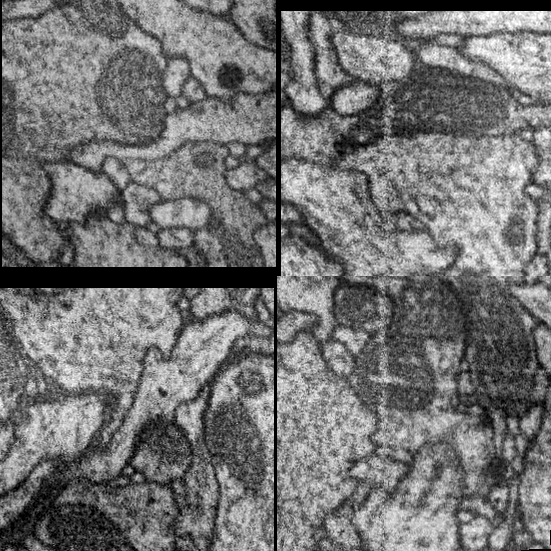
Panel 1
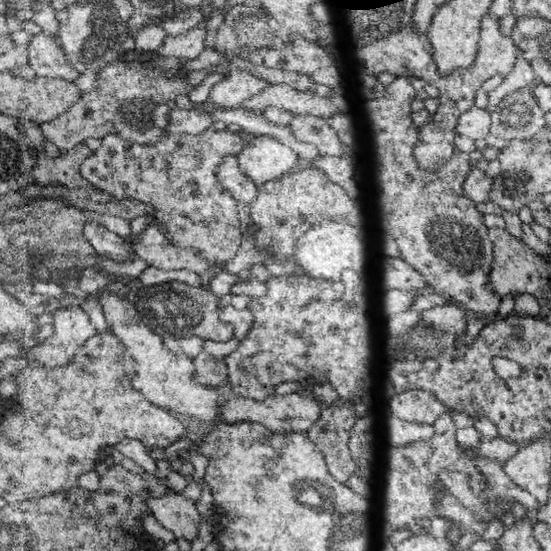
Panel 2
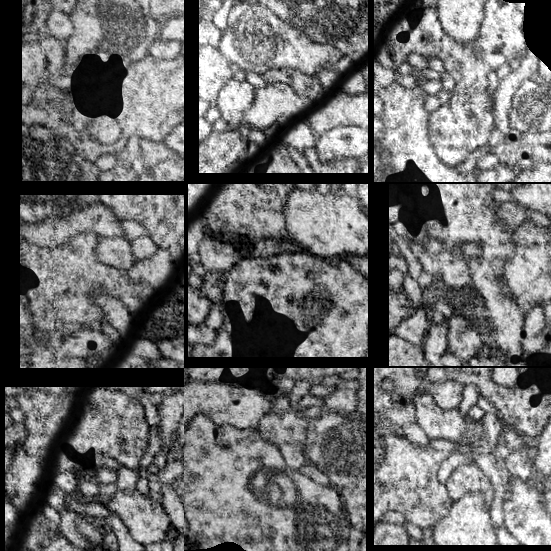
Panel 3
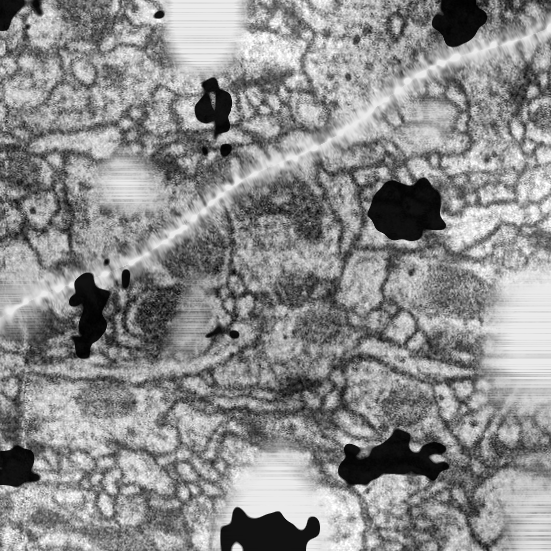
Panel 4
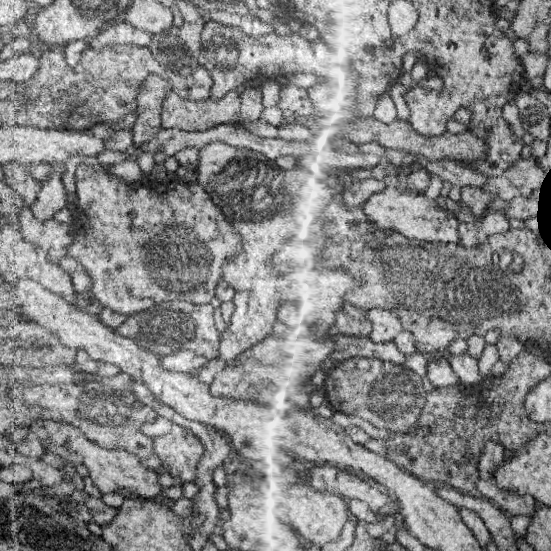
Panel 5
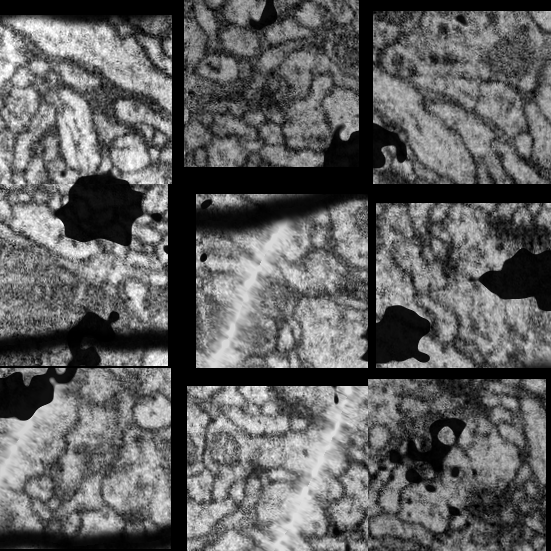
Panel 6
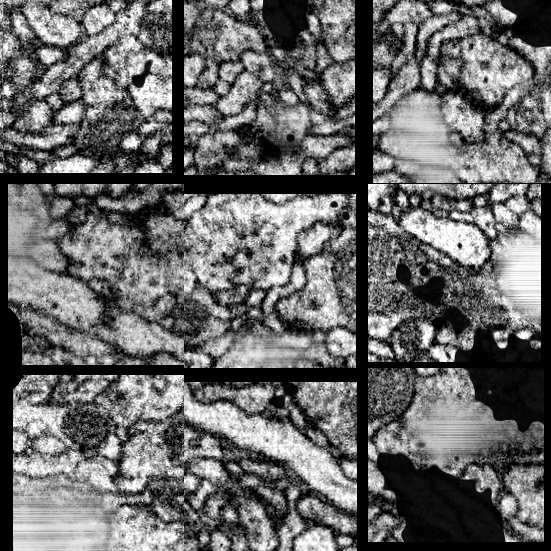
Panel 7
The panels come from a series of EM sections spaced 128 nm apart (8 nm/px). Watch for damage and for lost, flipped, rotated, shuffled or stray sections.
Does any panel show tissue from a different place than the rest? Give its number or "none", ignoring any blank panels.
1

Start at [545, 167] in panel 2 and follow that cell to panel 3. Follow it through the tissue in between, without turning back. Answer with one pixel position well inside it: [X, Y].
[545, 193]

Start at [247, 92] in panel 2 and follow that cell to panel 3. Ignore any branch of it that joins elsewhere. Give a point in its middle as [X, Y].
[235, 97]

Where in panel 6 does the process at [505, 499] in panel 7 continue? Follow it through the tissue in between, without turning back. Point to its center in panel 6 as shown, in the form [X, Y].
[523, 145]

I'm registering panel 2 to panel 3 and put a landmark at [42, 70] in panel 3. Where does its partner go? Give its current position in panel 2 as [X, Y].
[25, 67]

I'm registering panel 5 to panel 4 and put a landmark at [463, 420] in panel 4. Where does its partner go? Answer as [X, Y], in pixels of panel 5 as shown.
[454, 417]

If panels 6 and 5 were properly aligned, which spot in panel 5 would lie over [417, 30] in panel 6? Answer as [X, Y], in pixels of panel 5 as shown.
[414, 422]

